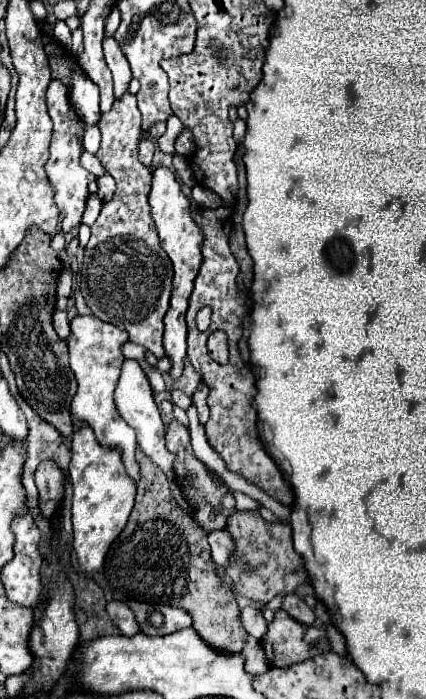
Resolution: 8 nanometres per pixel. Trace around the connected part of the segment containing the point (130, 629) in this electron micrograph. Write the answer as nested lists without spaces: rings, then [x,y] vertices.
[[[110,601],[106,605],[106,611],[108,611],[108,617],[110,621],[120,629],[122,635],[126,637],[132,637],[140,631],[136,619],[134,619],[134,613],[130,611],[130,607],[124,603],[124,601]]]

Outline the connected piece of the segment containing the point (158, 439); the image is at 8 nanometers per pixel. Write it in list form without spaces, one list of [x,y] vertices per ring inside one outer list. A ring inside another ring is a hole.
[[[124,359],[122,363],[122,373],[120,373],[120,379],[118,379],[118,385],[116,385],[116,391],[114,391],[114,403],[116,403],[116,411],[120,413],[120,417],[136,429],[136,439],[138,439],[138,447],[144,451],[144,455],[148,455],[160,469],[164,469],[164,473],[172,473],[172,461],[174,461],[174,455],[170,455],[164,447],[164,425],[162,425],[162,419],[160,419],[160,411],[154,403],[154,397],[152,397],[152,389],[150,389],[150,383],[146,379],[146,373],[140,369],[138,361],[134,359]]]

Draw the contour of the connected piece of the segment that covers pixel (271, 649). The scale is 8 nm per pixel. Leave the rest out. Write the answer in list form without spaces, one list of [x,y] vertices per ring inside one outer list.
[[[276,611],[268,631],[260,641],[264,655],[272,667],[290,667],[314,655],[330,651],[322,627],[306,627],[284,611]]]

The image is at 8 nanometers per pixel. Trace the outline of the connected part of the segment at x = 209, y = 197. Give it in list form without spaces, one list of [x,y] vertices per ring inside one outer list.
[[[200,185],[192,188],[191,196],[204,209],[217,209],[223,205],[222,199],[216,193]]]

